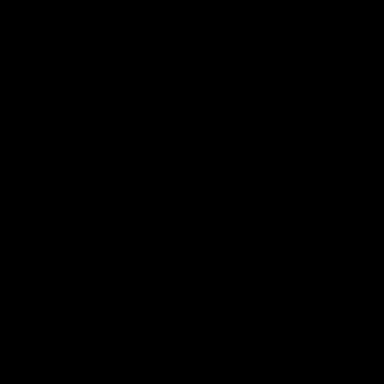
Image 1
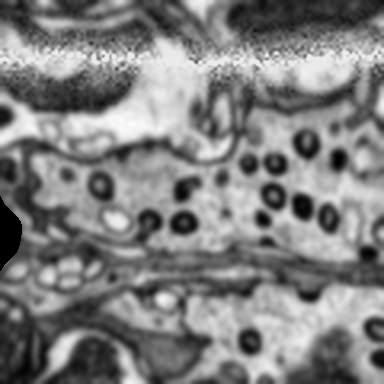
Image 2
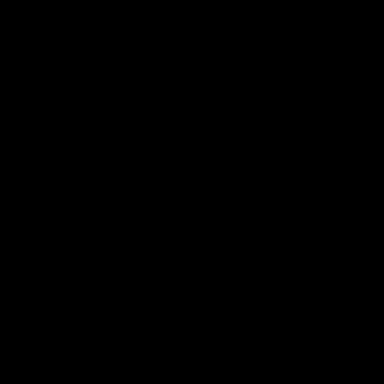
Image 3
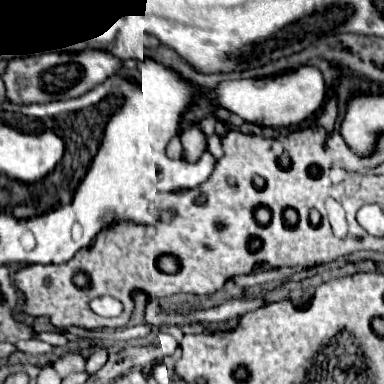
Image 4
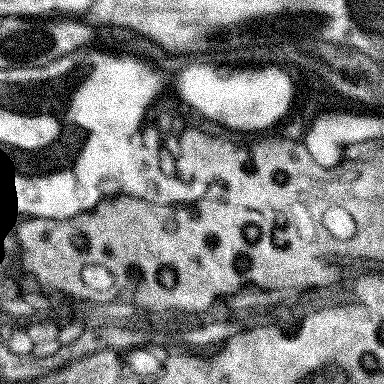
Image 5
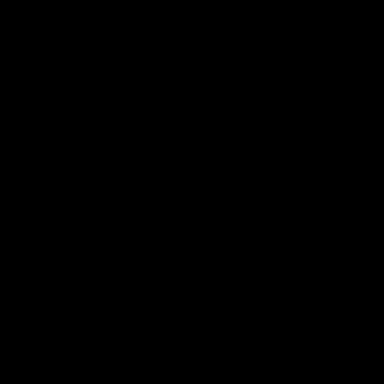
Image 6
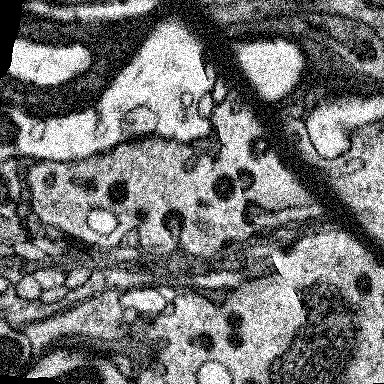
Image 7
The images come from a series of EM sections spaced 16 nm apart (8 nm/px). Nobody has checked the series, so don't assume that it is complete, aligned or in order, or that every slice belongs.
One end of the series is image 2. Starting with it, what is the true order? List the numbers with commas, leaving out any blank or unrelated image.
2, 4, 5, 7

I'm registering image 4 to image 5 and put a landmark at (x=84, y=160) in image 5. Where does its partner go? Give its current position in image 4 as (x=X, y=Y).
(x=85, y=189)

